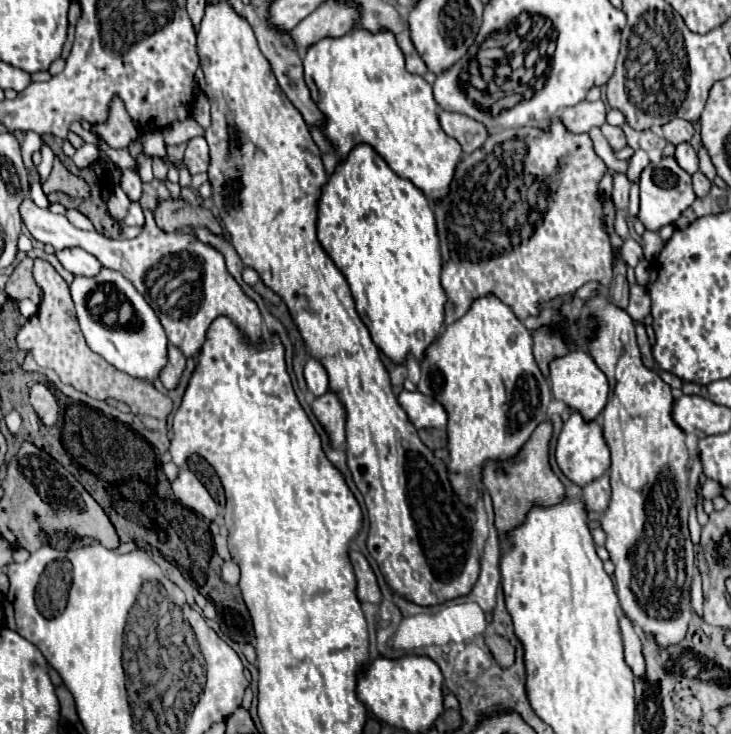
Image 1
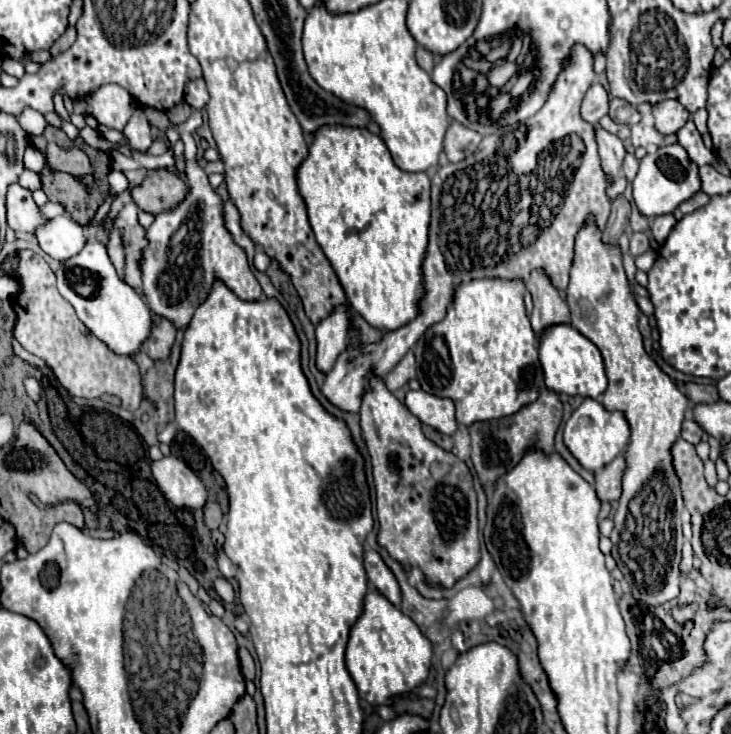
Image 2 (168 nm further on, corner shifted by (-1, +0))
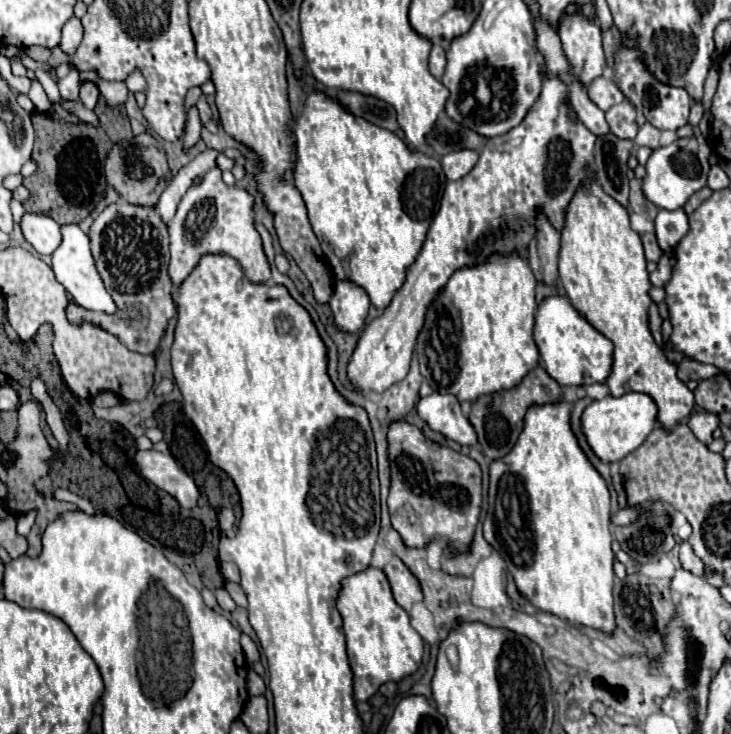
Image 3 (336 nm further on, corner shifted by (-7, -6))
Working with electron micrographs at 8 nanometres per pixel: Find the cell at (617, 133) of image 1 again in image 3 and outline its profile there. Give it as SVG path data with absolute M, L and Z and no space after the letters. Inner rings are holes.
M616 104L606 112L606 122L610 126L610 130L622 138L622 140L634 140L638 126L636 126L636 110L628 104Z

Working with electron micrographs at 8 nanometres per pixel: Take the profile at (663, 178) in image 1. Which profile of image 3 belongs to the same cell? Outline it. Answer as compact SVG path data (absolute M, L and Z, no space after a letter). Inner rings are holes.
M696 132L692 138L680 138L670 146L656 148L646 162L646 176L642 180L642 192L646 200L658 206L660 210L682 208L694 192L706 186L706 176L710 170L708 154L710 154L710 146L700 132Z

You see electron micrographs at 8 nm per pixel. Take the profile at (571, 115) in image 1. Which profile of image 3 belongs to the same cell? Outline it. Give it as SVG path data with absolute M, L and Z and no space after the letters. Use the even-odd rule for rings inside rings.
M604 76L596 78L596 82L592 82L592 86L588 88L588 98L590 98L600 110L604 110L604 112L606 112L610 106L614 106L614 104L618 104L618 102L624 100L620 88L618 88L614 82L606 80Z

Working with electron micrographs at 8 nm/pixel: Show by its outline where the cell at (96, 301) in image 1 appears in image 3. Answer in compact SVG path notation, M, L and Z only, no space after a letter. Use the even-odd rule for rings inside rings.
M64 224L62 226L64 242L58 246L56 254L52 254L52 270L56 274L56 280L66 288L66 292L72 296L72 300L92 312L106 312L106 314L116 314L118 306L114 298L108 294L102 276L98 274L92 250L90 250L90 236L80 230L76 224Z

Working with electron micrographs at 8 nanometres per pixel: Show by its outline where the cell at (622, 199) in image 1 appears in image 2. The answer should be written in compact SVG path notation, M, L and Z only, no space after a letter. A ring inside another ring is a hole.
M594 126L594 136L596 136L596 144L600 148L600 158L602 158L602 168L606 174L616 176L622 168L622 160L626 156L624 144L618 136L606 132L602 126Z

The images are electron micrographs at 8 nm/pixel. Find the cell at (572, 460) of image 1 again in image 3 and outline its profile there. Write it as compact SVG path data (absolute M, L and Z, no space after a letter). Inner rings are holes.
M628 392L620 398L606 396L602 400L594 400L582 414L582 432L586 436L586 442L590 444L592 452L606 464L620 462L626 458L632 450L636 450L644 438L652 432L656 426L656 404L650 396L640 392Z

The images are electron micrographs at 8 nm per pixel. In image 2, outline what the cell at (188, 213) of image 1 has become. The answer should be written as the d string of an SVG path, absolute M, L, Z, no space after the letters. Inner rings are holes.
M166 168L152 170L152 174L148 174L140 186L134 186L130 190L132 200L138 204L138 208L152 214L174 208L184 200L186 192L186 184Z

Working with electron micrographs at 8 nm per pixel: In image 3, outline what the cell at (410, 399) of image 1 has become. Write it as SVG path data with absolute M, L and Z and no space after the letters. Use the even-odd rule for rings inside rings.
M434 392L426 398L420 398L416 410L418 416L442 436L466 446L476 444L476 432L472 430L472 424L464 418L456 396Z

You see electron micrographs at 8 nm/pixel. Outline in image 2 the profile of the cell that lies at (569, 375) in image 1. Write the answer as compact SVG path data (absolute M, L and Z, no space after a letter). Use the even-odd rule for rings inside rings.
M552 324L550 328L544 328L538 334L538 352L546 386L550 390L584 398L598 398L606 390L608 380L598 346L586 336L582 336L572 324Z

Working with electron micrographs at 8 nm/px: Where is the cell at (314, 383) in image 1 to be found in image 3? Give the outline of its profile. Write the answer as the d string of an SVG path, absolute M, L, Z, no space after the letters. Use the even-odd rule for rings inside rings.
M336 280L330 308L334 314L334 326L342 334L352 334L364 326L370 300L364 294L364 290L360 290L356 284Z

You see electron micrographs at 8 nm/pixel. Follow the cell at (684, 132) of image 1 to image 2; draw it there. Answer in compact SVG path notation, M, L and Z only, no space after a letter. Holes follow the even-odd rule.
M662 100L662 104L652 104L652 114L654 114L654 126L660 134L674 134L686 124L690 118L690 112L678 104L678 100Z

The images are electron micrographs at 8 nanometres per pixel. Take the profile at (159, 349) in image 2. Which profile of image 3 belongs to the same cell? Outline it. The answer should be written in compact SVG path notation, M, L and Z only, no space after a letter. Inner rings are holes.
M118 202L94 220L90 228L92 252L96 254L96 266L108 286L120 314L92 314L76 304L68 304L68 320L72 324L92 322L118 336L132 352L156 354L168 322L178 316L178 306L172 298L172 282L168 278L168 230L154 208L136 206L130 202Z

